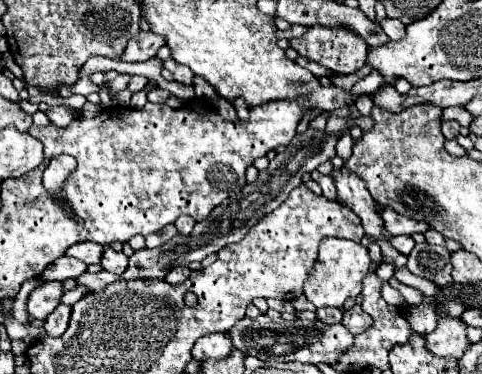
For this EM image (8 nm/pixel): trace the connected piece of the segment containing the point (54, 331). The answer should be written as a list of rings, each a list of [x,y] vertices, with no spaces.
[[[59,305],[45,321],[45,331],[51,337],[59,337],[65,333],[65,327],[69,327],[69,317],[71,317],[71,307],[69,305]]]

